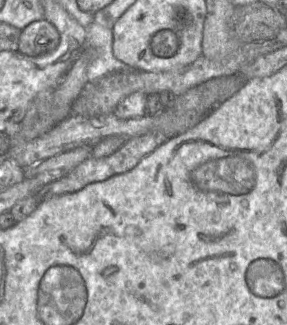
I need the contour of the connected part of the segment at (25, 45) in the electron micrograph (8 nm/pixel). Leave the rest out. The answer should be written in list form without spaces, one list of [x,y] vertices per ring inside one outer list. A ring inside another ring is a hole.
[[[46,19],[31,22],[22,29],[18,51],[27,56],[39,56],[54,50],[60,41],[58,30]]]

